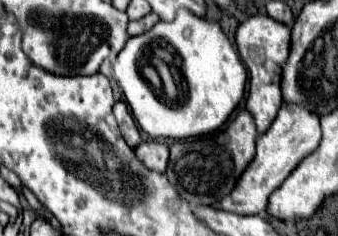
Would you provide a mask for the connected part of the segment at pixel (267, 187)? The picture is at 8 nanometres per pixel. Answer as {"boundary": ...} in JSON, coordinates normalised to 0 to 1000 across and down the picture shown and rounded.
{"boundary":[[[837,445],[837,462],[820,479],[802,538],[790,547],[790,564],[772,564],[760,581],[760,657],[701,758],[689,809],[654,852],[630,860],[624,877],[689,894],[707,911],[778,911],[796,826],[855,750],[855,733],[891,691],[902,657],[938,631],[944,597],[950,597],[944,496],[879,445]]]}

